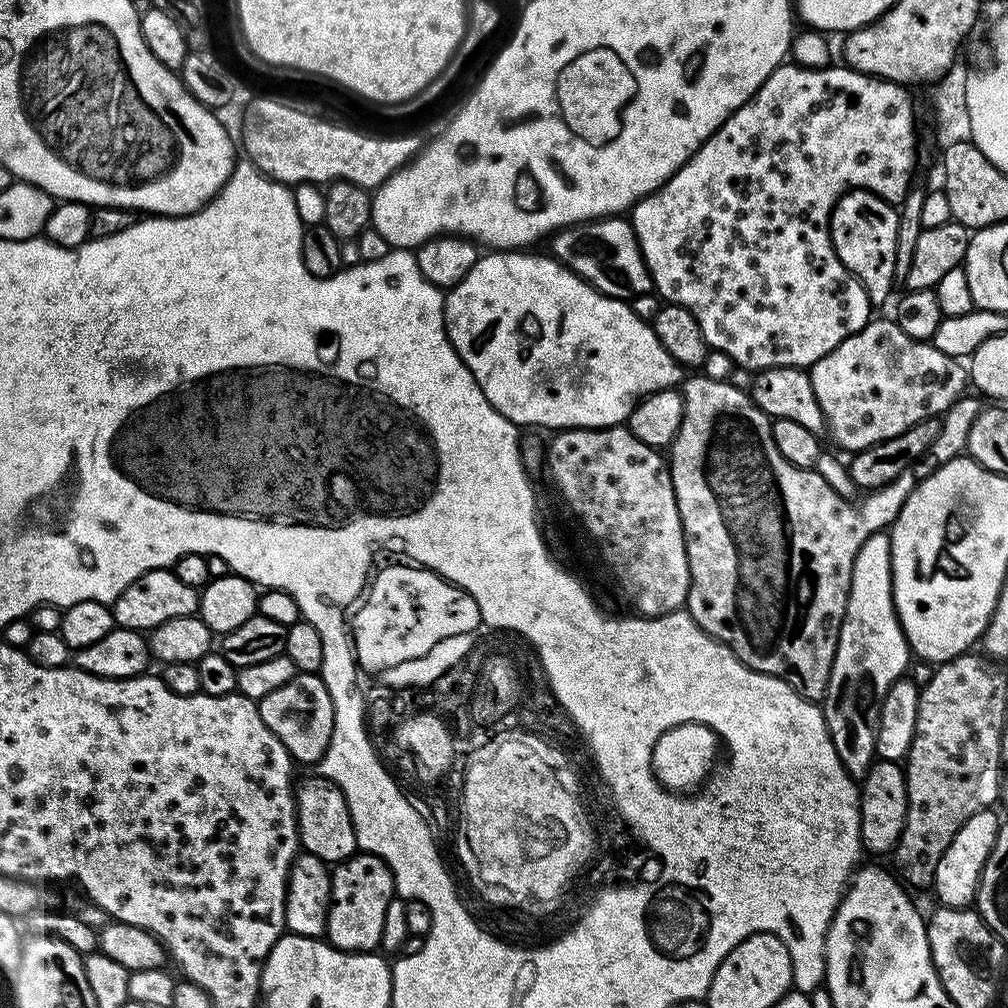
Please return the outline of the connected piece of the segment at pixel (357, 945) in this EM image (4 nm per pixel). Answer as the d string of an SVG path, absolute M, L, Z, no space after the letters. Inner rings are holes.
M357 854L331 869L332 901L328 904L327 943L341 952L372 954L380 948L386 906L394 899L396 883L386 862L377 856Z

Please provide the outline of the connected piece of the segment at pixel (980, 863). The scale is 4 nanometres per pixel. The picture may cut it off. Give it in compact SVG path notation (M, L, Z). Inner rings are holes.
M992 808L978 810L978 814L970 814L966 822L962 822L962 830L954 834L954 842L946 846L946 854L938 862L938 870L934 870L932 888L941 905L945 908L970 908L975 905L976 891L982 878L982 870L990 863L990 850L994 850L994 842L998 838L1001 817L995 816Z

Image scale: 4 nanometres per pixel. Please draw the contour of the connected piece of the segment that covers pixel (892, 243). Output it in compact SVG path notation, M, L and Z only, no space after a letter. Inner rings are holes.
M849 189L833 204L829 213L829 232L836 257L858 278L868 300L876 308L887 300L892 284L896 282L899 218L895 205L864 189Z

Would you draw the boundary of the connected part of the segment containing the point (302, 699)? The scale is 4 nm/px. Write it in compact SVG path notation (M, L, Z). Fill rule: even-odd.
M302 672L286 686L278 686L271 694L266 694L259 702L262 722L286 746L293 761L315 765L328 753L330 738L334 730L334 702L330 702L330 690L326 690L319 674Z

